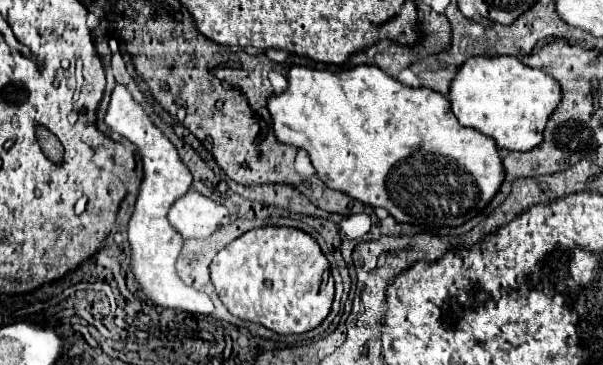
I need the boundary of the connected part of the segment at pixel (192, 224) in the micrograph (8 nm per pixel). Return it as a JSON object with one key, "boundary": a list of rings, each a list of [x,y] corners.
{"boundary":[[[191,189],[169,209],[169,223],[183,239],[205,239],[229,223],[229,211]]]}

